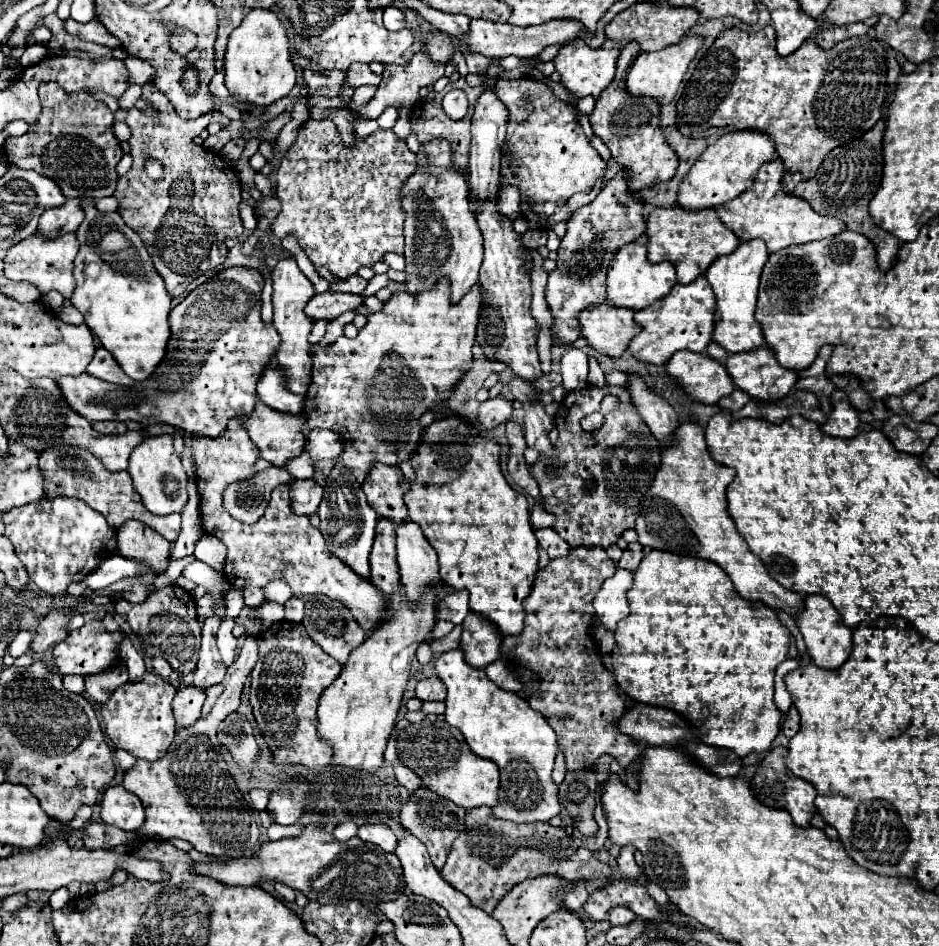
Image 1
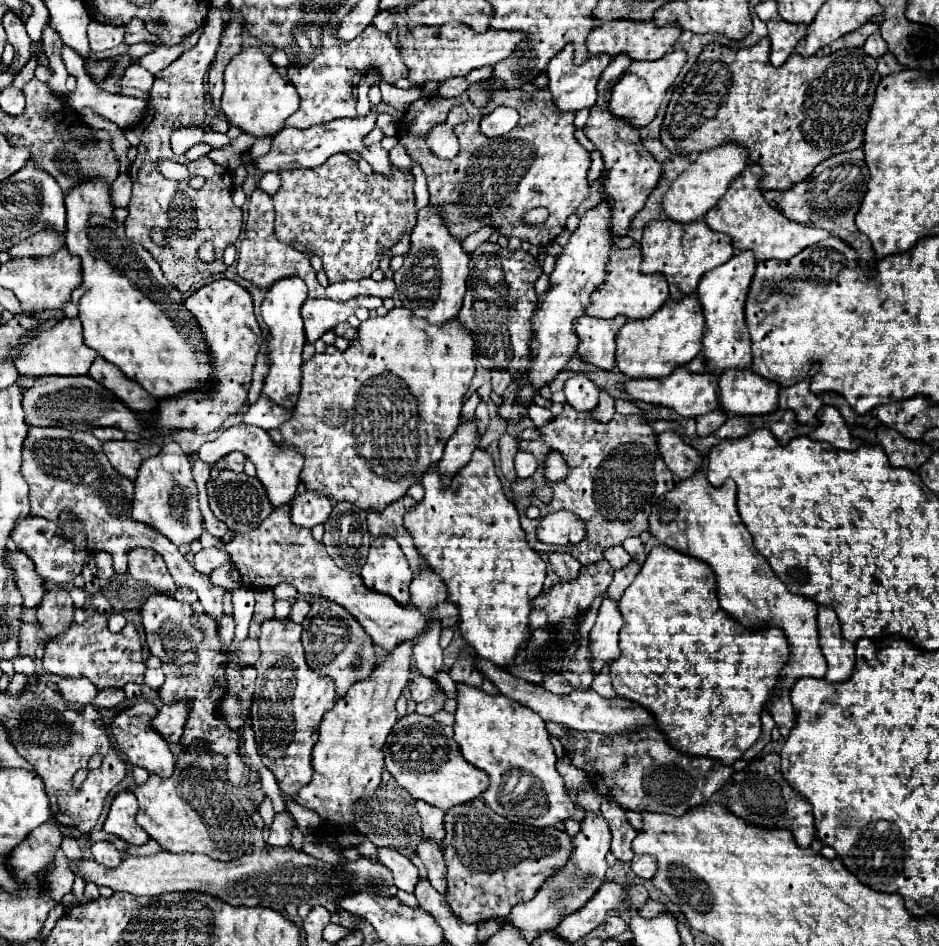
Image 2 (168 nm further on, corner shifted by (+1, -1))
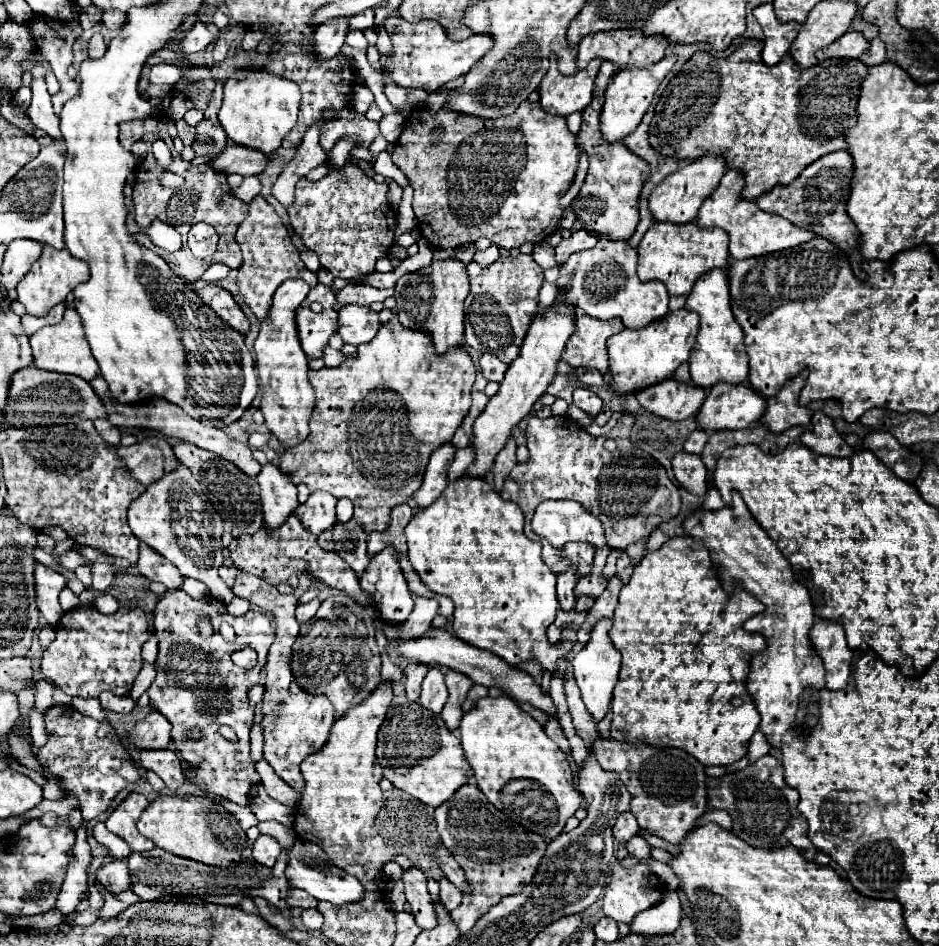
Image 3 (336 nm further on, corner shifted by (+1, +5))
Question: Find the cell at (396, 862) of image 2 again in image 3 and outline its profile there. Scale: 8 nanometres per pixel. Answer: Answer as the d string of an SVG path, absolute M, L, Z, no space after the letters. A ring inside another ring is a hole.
M411 868L403 872L403 884L405 884L405 896L407 902L411 904L411 914L415 916L415 922L421 930L431 930L435 928L437 922L437 912L431 902L429 890L427 890L427 876L419 868Z

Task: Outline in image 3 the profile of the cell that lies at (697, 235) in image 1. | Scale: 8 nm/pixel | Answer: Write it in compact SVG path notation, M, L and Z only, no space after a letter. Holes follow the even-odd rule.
M655 222L643 236L639 248L639 268L637 274L641 282L659 280L667 286L671 310L685 306L685 300L697 282L697 278L713 268L725 268L729 264L729 238L723 230L699 228L695 222L675 226L671 222Z

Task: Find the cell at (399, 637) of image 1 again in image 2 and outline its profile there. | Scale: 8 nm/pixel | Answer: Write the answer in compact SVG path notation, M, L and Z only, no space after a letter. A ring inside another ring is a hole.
M411 642L397 644L395 650L377 662L367 678L357 680L321 720L319 740L313 746L313 780L301 788L295 800L321 816L322 836L335 832L339 824L353 824L355 800L373 796L381 784L381 772L385 768L383 746L397 722L395 702L409 682L411 652Z

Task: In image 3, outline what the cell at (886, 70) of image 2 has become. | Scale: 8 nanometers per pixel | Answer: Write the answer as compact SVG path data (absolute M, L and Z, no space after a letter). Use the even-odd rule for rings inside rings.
M873 38L873 40L869 42L869 50L867 50L861 58L863 58L863 62L865 62L867 66L873 66L873 64L883 62L883 60L885 60L885 46L883 46L883 42L881 42L879 38Z

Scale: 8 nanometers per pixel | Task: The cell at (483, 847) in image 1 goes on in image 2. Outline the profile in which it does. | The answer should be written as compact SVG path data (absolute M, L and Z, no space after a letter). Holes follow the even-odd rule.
M481 798L447 810L445 832L445 898L451 910L465 922L505 918L513 906L531 900L535 892L567 864L573 852L573 840L567 832L553 826L535 828L509 822L487 808Z

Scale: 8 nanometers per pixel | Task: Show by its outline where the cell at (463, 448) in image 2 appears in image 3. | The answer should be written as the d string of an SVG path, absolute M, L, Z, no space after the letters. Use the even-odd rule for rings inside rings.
M451 444L441 446L439 450L435 450L431 454L427 472L423 476L423 484L413 494L413 502L415 502L417 508L431 506L431 502L435 502L435 498L439 498L439 494L445 490L445 486L447 486L447 470L449 470L453 458L455 458L455 448Z

